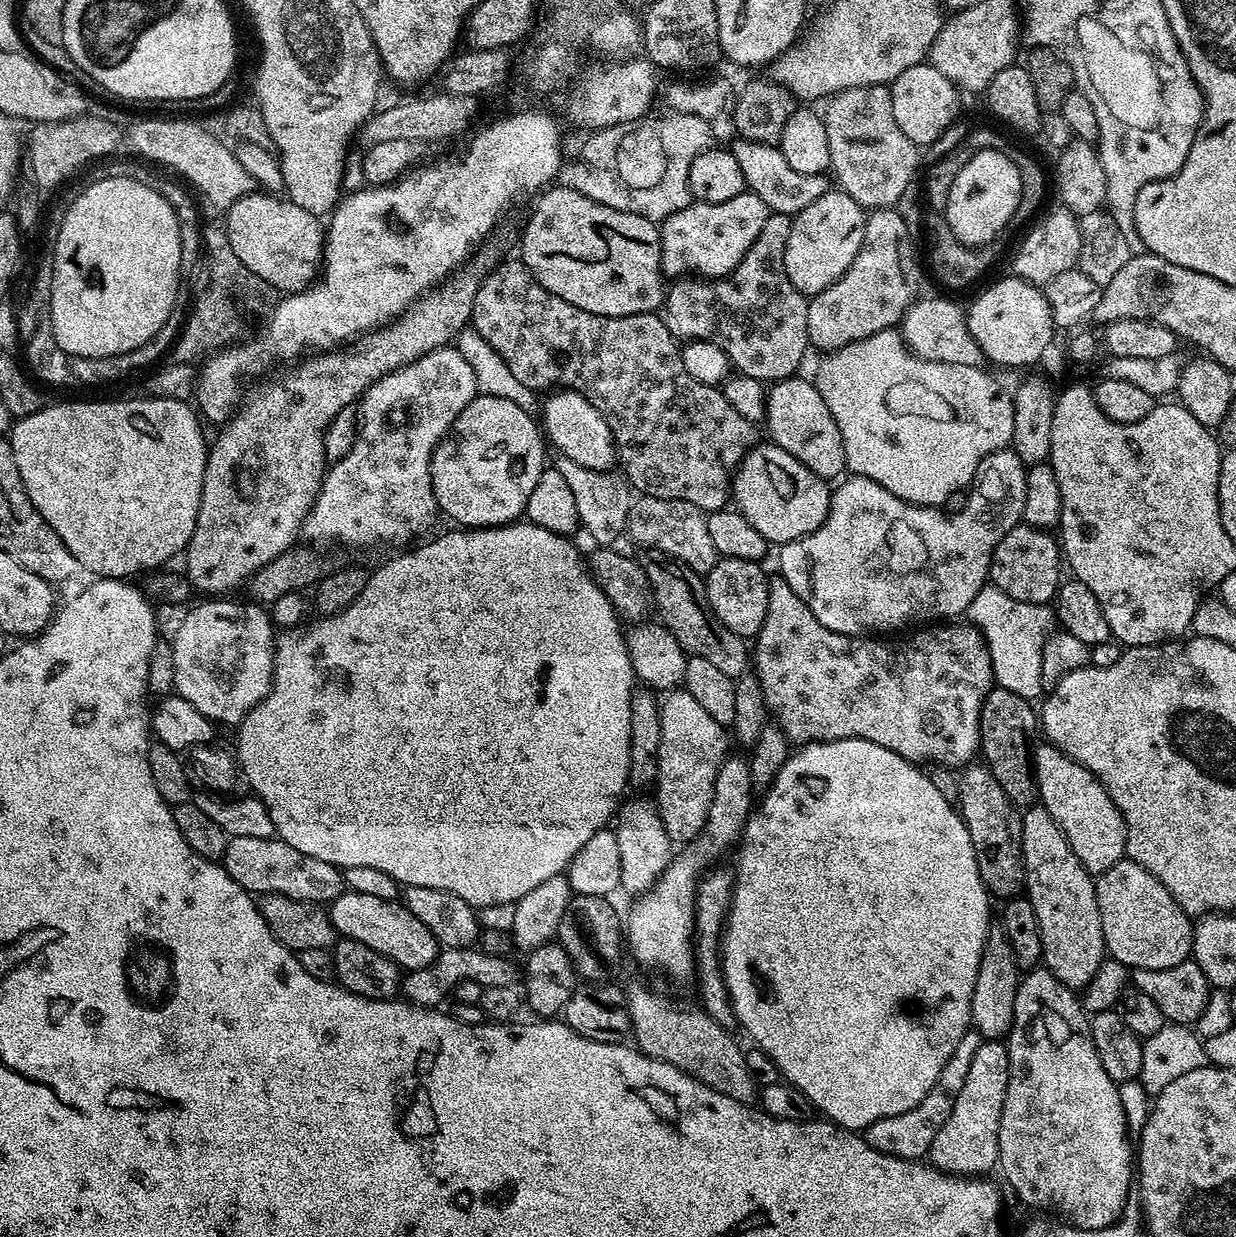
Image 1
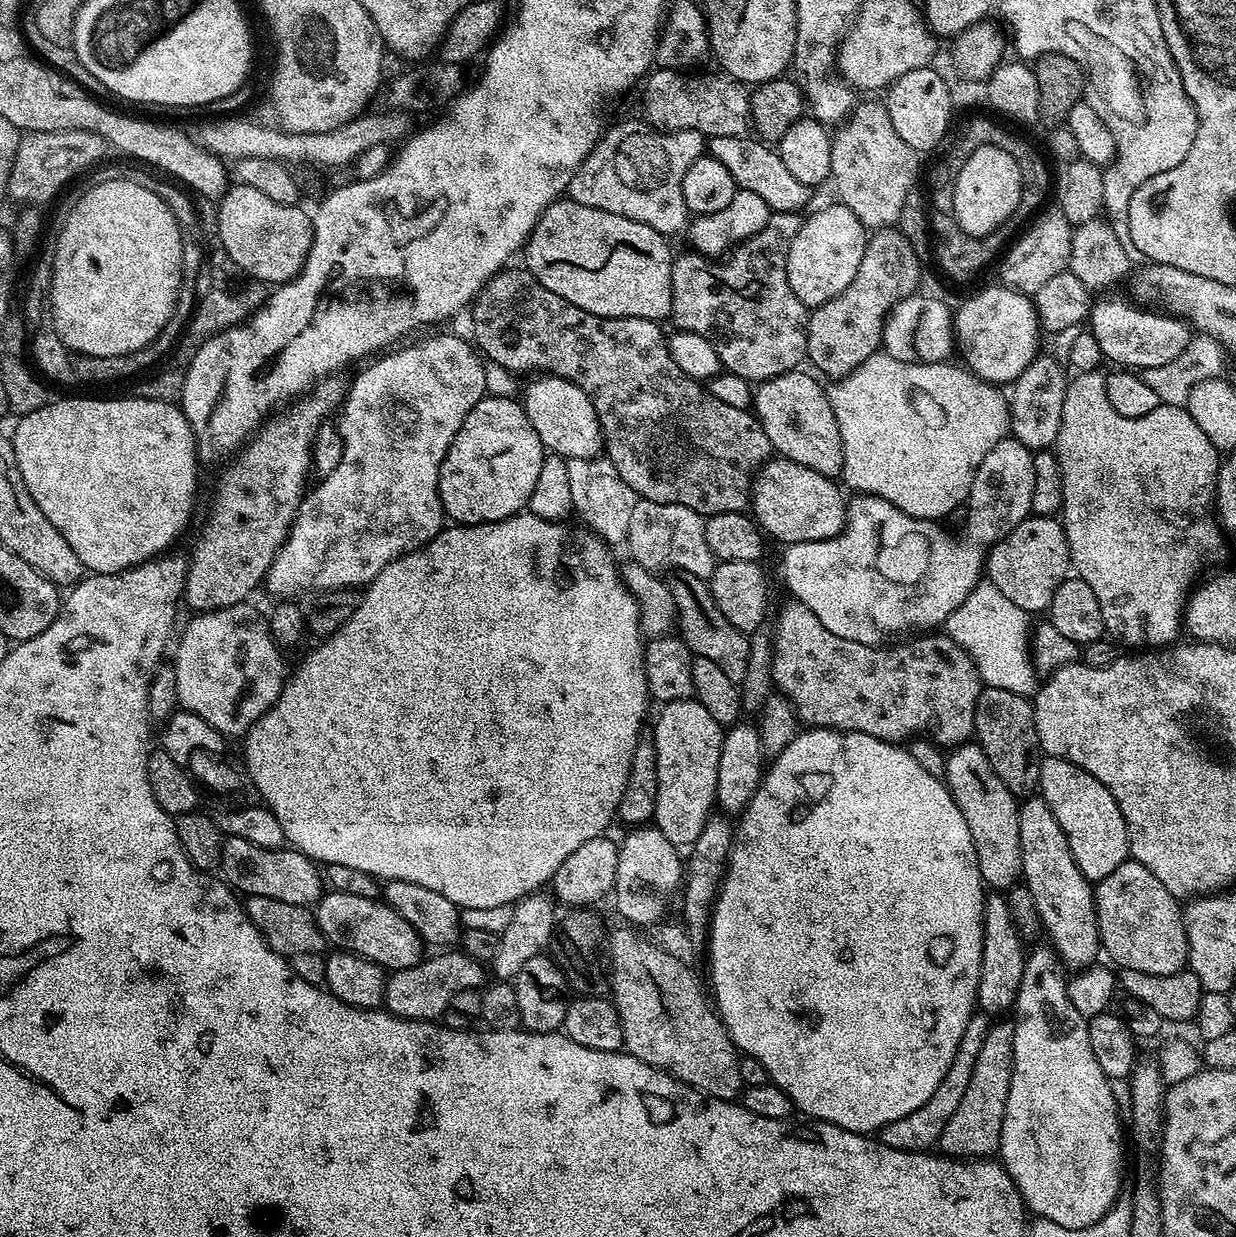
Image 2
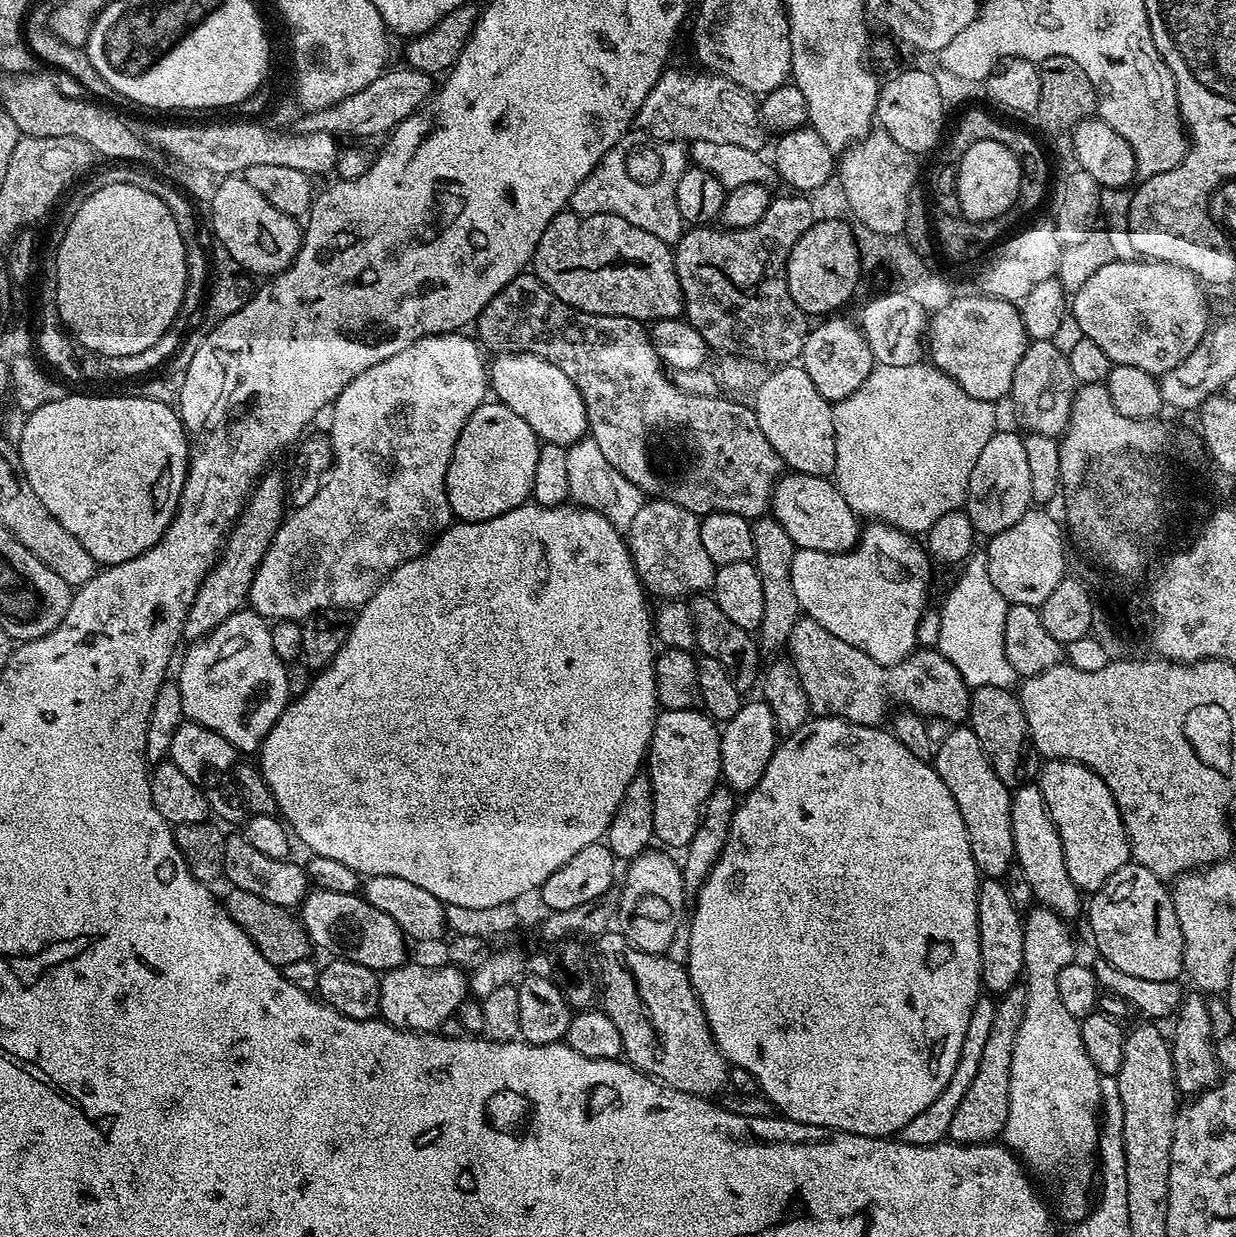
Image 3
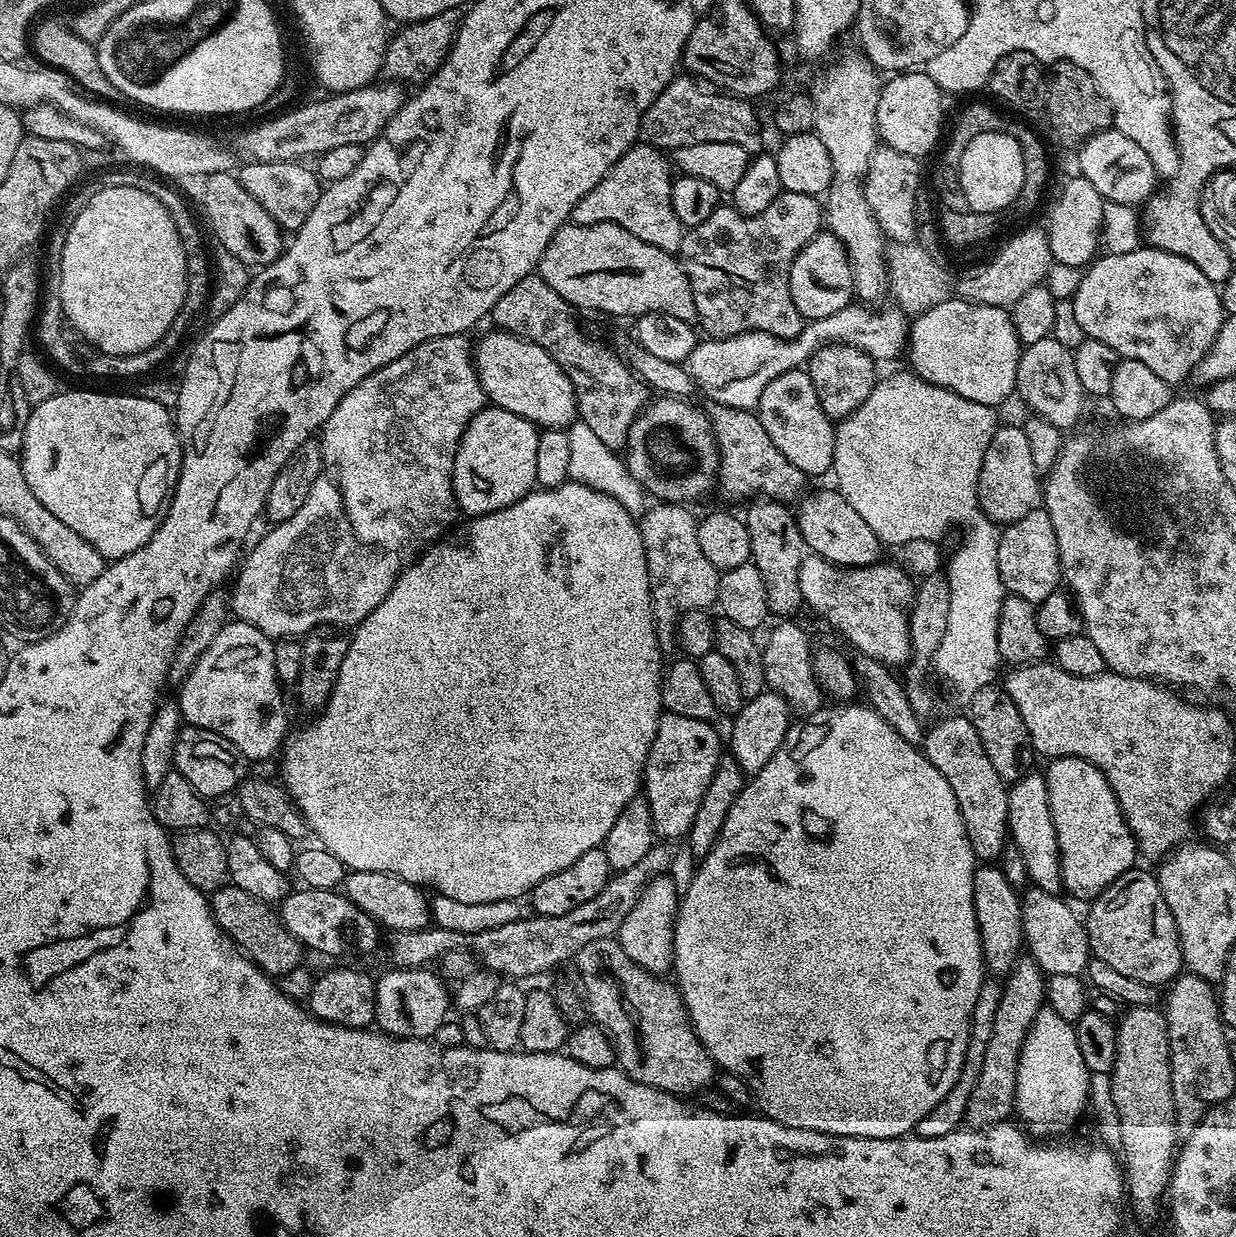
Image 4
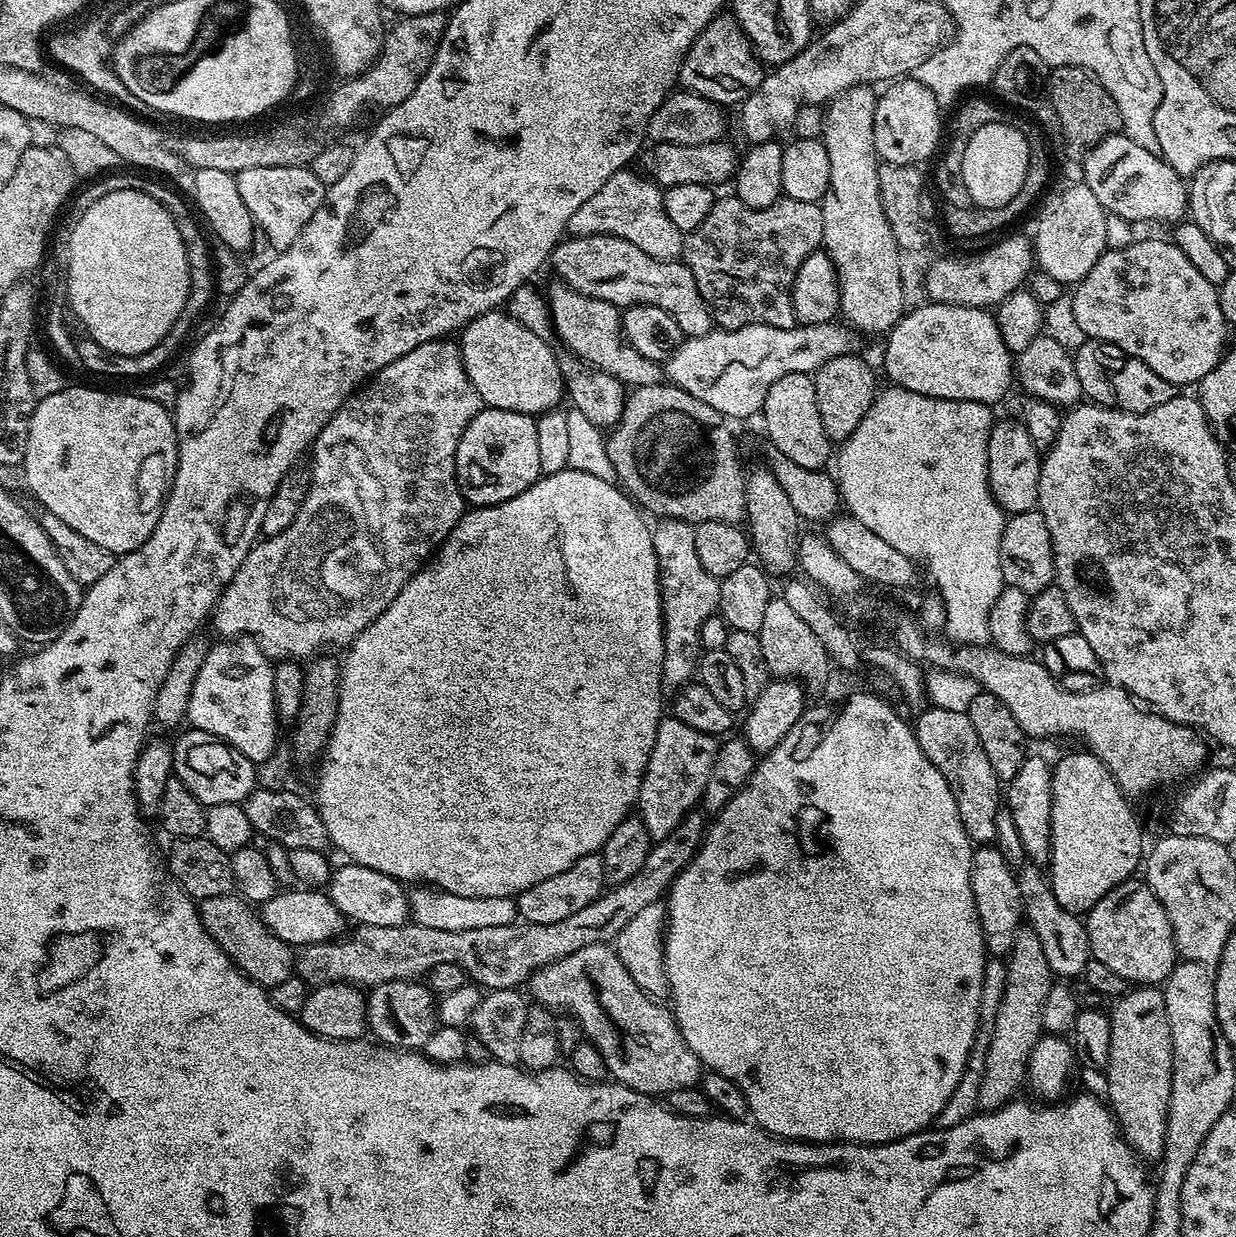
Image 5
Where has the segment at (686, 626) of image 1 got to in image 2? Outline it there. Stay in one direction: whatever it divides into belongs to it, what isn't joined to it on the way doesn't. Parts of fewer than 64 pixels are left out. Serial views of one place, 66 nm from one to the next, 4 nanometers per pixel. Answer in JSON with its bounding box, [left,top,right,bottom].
[670,576,750,686]

